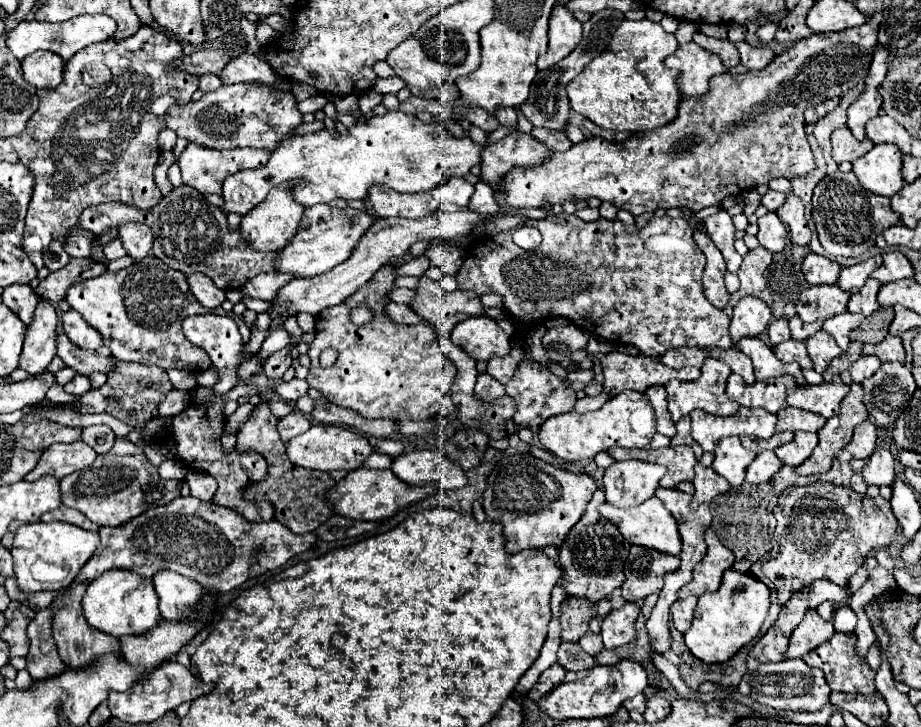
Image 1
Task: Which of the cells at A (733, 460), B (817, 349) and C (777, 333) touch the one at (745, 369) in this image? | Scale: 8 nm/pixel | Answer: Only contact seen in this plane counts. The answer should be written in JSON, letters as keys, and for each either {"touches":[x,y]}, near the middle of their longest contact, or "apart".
{"A":"apart","B":"apart","C":"apart"}

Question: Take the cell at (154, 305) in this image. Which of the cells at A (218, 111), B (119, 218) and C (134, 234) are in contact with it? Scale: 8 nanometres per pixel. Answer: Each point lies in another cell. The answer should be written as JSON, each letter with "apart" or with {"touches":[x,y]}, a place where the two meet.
{"A":"apart","B":{"touches":[168,265]},"C":{"touches":[144,257]}}

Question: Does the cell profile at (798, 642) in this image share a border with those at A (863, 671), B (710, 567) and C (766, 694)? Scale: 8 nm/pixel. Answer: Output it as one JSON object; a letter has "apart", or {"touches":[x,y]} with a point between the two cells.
{"A":{"touches":[818,645]},"B":"apart","C":{"touches":[793,658]}}

